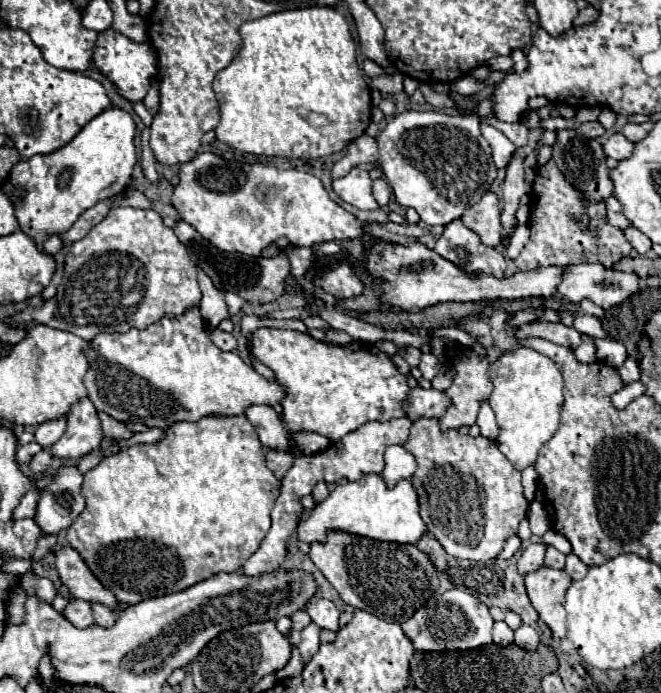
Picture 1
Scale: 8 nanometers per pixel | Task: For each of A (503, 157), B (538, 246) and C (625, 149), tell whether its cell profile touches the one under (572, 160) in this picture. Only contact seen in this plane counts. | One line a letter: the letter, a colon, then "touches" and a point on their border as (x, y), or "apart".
A: apart
B: touches (574, 186)
C: touches (603, 150)

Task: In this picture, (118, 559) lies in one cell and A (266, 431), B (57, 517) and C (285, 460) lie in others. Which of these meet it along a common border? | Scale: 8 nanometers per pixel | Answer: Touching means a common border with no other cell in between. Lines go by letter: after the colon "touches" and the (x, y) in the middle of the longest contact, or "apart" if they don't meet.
A: touches (255, 431)
B: touches (84, 501)
C: touches (269, 468)

